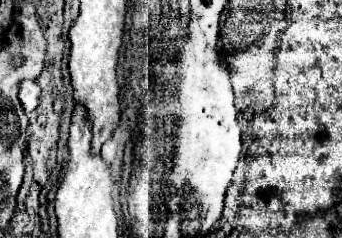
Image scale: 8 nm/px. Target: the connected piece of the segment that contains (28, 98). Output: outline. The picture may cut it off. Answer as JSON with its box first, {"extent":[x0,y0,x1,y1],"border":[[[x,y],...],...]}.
{"extent":[19,80,41,112],"border":[[[23,80],[21,86],[19,86],[19,100],[25,108],[25,112],[33,112],[37,102],[39,102],[39,96],[41,96],[41,88],[37,86],[35,80]]]}

